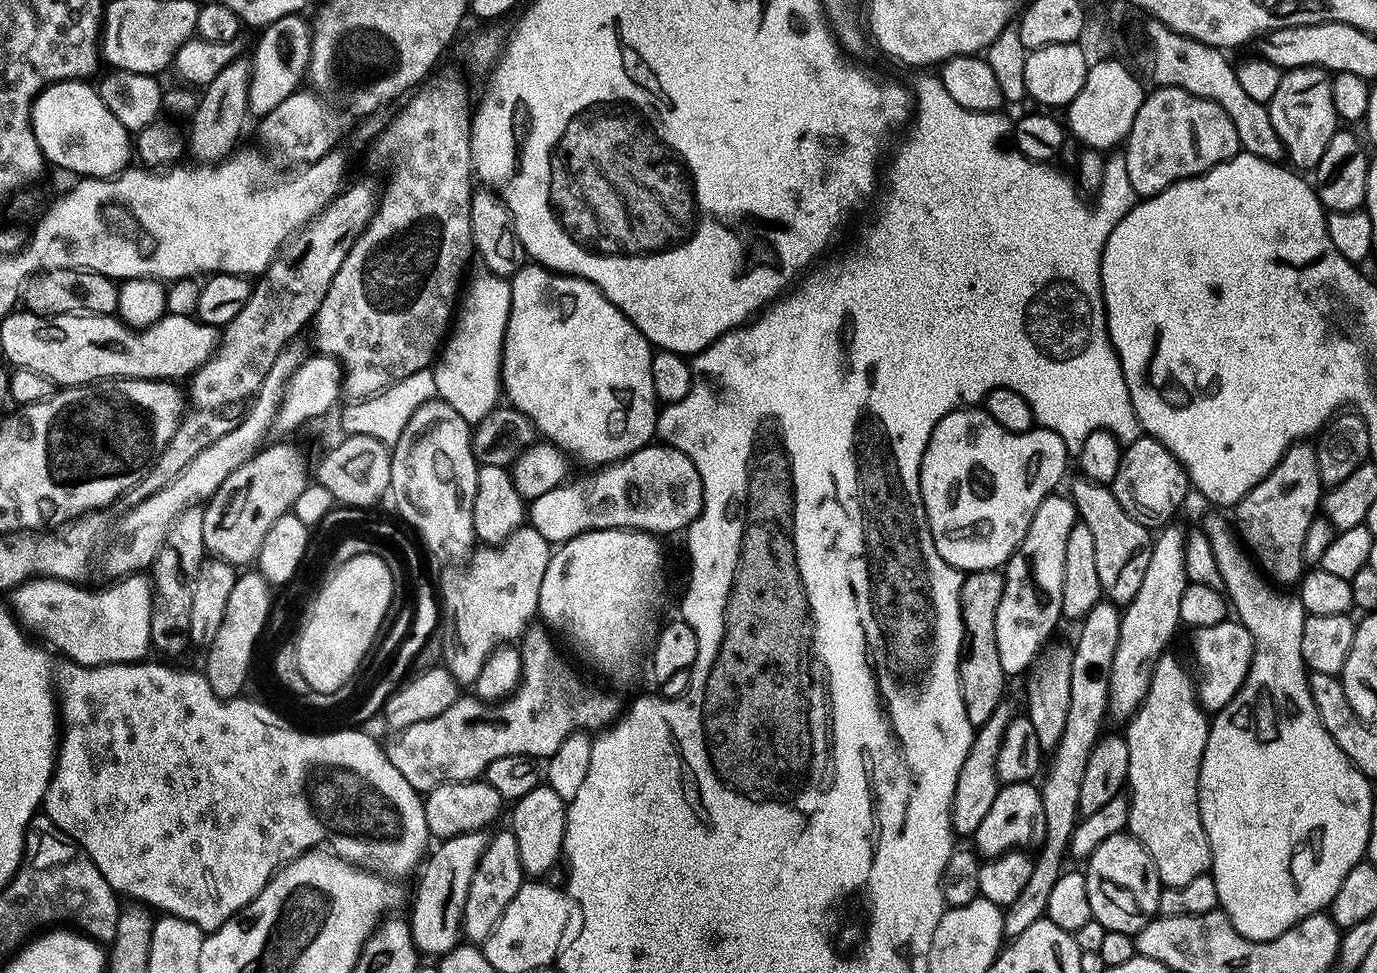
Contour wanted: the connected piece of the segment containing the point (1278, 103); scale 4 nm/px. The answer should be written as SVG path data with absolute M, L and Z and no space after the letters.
M1323 68L1289 69L1281 75L1274 97L1266 107L1285 155L1291 160L1289 163L1298 170L1315 169L1331 136L1338 131L1338 117L1332 97L1332 76Z

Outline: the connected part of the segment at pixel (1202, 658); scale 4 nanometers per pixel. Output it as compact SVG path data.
M1225 618L1209 628L1201 628L1196 636L1196 664L1200 667L1198 676L1198 699L1205 713L1222 711L1238 694L1242 682L1252 665L1252 635L1246 626L1236 618Z

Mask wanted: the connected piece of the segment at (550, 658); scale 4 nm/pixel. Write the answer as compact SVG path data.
M544 626L529 627L519 641L522 674L520 684L515 692L505 700L485 702L477 700L475 695L461 695L442 714L430 718L426 722L414 722L414 726L403 729L392 745L387 745L386 751L390 762L398 769L398 774L410 782L416 791L427 794L440 784L454 780L474 780L483 777L485 770L494 762L494 758L506 758L506 754L526 754L537 758L547 758L562 746L562 742L572 732L585 730L604 730L621 715L622 707L608 692L600 688L591 688L580 676L556 653L552 645L553 637Z

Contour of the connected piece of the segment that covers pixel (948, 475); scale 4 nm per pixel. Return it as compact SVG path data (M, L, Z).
M980 406L958 408L955 412L942 417L938 426L934 426L934 430L930 434L930 442L926 446L924 457L920 463L920 497L926 510L930 534L934 538L934 546L940 557L950 566L959 568L964 574L987 568L1003 569L1004 565L1008 563L1008 559L1016 553L1016 548L1022 542L1022 538L1026 538L1026 530L1030 530L1030 522L1034 518L1038 506L1042 506L1042 502L1057 491L1056 483L1063 478L1064 467L1067 466L1068 459L1070 459L1070 453L1062 442L1062 438L1058 434L1049 432L1047 428L1036 426L1031 432L1011 432L998 426L998 422L994 422L990 413Z

